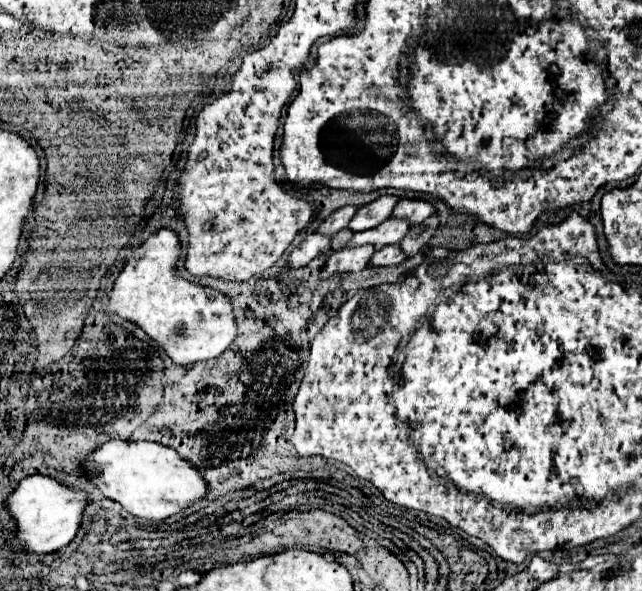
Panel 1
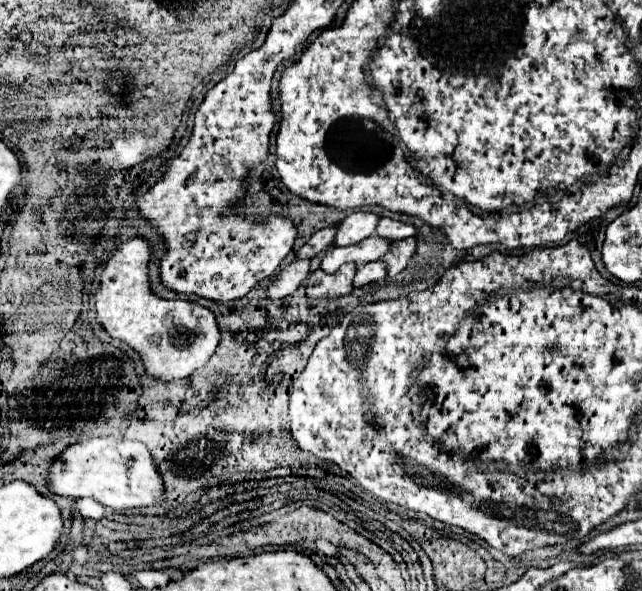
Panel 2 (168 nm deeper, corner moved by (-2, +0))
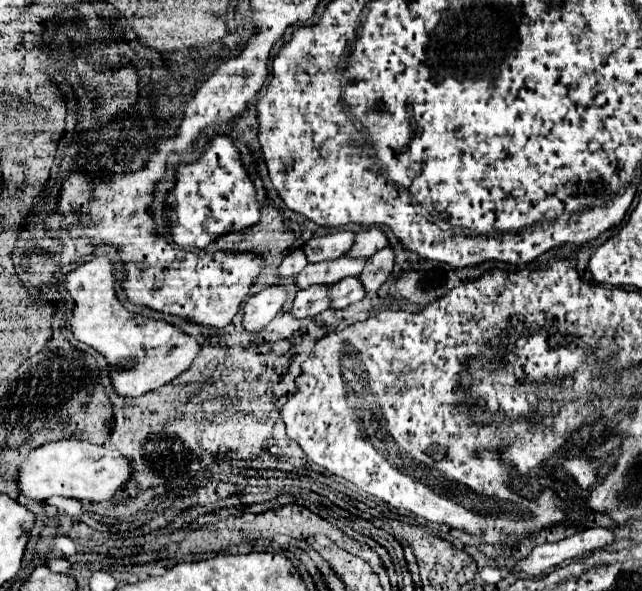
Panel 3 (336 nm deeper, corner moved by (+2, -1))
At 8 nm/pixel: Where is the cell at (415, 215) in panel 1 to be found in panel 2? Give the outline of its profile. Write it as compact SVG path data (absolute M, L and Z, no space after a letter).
M380 218L378 226L376 226L376 234L388 242L396 242L396 240L404 240L416 234L416 228L412 224L404 224L400 220L392 220L392 218Z

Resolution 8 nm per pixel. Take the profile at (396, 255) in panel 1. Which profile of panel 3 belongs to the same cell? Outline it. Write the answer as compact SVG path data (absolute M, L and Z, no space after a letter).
M346 277L344 281L332 285L330 289L330 299L334 309L344 309L350 303L360 301L366 295L366 289L358 277Z

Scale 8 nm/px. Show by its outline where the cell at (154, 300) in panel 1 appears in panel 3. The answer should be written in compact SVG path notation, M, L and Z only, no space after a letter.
M94 257L78 269L64 275L64 285L76 301L72 315L74 337L106 357L114 389L124 397L140 397L170 383L184 373L200 353L196 337L182 333L164 319L148 319L128 311L116 295L114 263L110 257Z

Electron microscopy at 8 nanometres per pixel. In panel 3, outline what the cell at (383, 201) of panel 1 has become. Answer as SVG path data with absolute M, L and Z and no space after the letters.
M336 231L322 237L312 237L310 241L304 243L306 257L310 263L320 263L346 255L354 243L354 237L356 237L354 231Z

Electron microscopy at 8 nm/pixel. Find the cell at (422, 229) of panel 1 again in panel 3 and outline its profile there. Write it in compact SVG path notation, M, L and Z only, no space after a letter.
M384 247L378 253L374 253L368 259L364 271L360 273L360 281L364 283L366 291L378 291L378 287L392 273L392 267L394 267L394 249L392 247Z

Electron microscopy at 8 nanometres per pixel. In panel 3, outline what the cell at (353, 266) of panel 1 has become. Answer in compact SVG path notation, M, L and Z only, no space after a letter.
M310 285L306 289L300 289L294 303L292 303L292 315L298 319L314 317L330 307L330 285Z

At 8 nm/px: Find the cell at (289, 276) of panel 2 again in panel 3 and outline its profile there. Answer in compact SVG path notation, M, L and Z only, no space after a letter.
M268 285L262 291L254 293L244 305L244 327L248 331L264 329L282 309L288 297L286 285Z

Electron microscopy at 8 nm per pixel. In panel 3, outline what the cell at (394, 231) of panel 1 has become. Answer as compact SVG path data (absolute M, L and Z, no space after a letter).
M338 257L334 261L322 261L322 263L310 263L304 271L300 271L300 275L296 275L296 283L298 287L308 287L308 285L316 285L316 283L326 283L326 285L334 285L338 281L342 281L344 277L358 277L366 265L366 257Z

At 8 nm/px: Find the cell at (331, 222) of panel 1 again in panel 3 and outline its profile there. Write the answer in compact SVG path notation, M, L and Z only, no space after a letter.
M298 247L298 249L294 249L284 261L282 261L282 265L278 267L278 277L294 277L294 275L298 275L304 267L308 265L308 259L306 259L306 253L304 253L304 249L302 247Z

